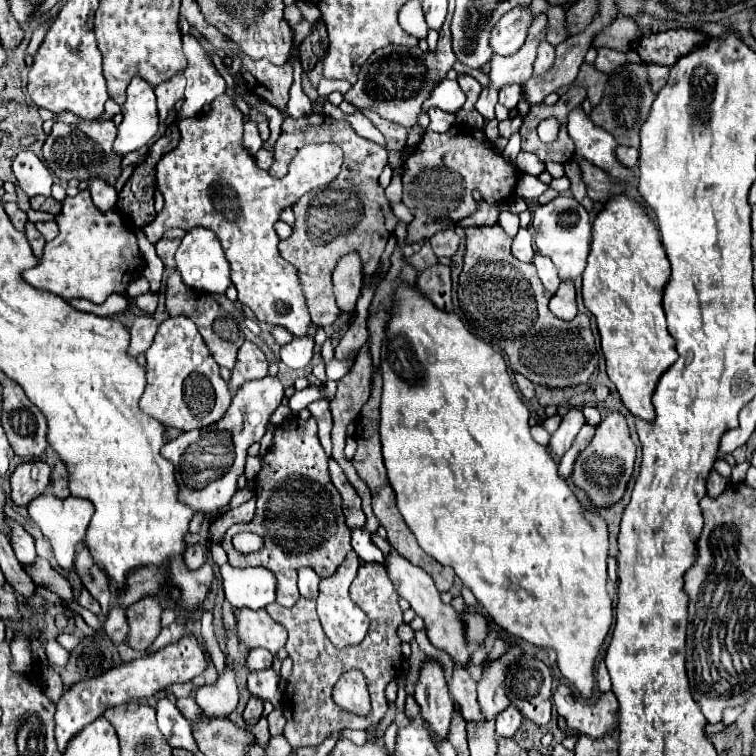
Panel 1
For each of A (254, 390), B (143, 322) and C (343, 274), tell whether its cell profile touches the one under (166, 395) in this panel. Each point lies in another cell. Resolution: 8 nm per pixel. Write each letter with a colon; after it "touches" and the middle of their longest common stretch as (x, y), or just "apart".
A: touches (214, 421)
B: touches (153, 339)
C: apart

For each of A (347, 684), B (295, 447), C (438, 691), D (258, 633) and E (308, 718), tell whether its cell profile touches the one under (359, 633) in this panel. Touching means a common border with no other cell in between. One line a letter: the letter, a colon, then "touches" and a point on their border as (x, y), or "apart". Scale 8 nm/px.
A: apart
B: touches (339, 566)
C: apart
D: apart
E: touches (352, 602)

